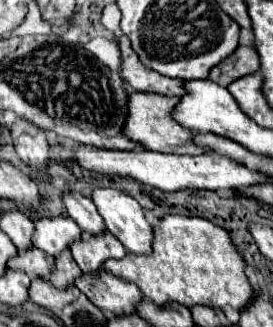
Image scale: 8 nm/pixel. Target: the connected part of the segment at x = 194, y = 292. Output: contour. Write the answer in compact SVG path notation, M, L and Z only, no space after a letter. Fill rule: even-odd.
M164 215L152 229L154 241L148 255L126 253L122 259L106 259L102 267L136 283L142 295L156 305L178 301L186 307L232 305L234 309L242 309L252 301L254 287L244 273L244 259L224 229L206 219L184 215Z

